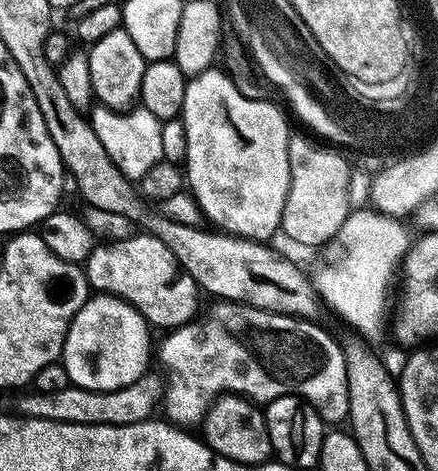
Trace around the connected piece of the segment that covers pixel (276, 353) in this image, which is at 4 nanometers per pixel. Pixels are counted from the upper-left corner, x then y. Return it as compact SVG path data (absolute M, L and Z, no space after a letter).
M220 300L212 302L208 309L201 311L198 318L193 318L180 328L173 328L167 333L168 336L164 341L158 344L158 364L164 367L163 376L163 395L162 395L162 412L171 423L177 426L192 426L188 424L199 425L203 421L204 416L211 410L217 399L225 394L245 397L257 405L266 406L272 400L277 400L283 396L298 396L300 399L311 404L312 409L319 414L321 420L328 426L340 426L348 420L348 361L346 352L340 349L340 344L327 332L324 328L312 324L311 319L293 316L282 312L267 312L261 308L251 308L248 304L234 304L231 300Z

